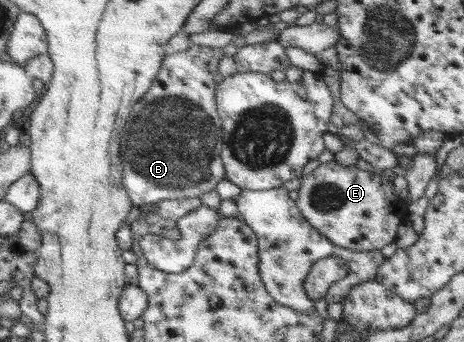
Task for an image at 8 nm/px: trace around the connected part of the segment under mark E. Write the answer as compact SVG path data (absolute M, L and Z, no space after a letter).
M327 162L325 164L314 164L308 173L299 179L301 186L300 194L296 200L299 211L311 226L315 227L323 236L331 239L337 246L347 247L357 251L381 250L383 246L397 241L397 232L406 220L405 216L399 214L397 206L401 206L399 198L389 198L389 194L395 194L393 181L384 175L375 174L361 170L359 166L343 166L339 162Z

